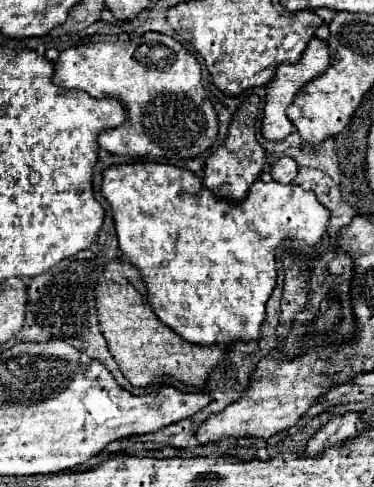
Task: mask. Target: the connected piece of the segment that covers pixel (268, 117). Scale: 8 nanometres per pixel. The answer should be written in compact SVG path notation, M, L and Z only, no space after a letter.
M313 37L309 43L307 43L307 49L303 51L301 59L297 63L281 63L271 79L271 83L267 85L267 101L265 101L265 109L263 109L263 123L261 123L261 135L267 139L267 141L281 141L285 139L289 133L293 133L293 123L287 121L287 115L285 115L285 109L291 105L291 101L295 99L297 91L309 83L313 77L321 75L331 63L331 55L329 55L329 49L325 45L325 41Z

